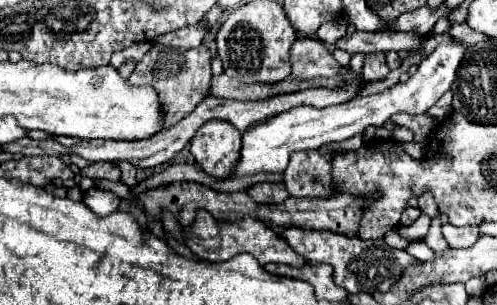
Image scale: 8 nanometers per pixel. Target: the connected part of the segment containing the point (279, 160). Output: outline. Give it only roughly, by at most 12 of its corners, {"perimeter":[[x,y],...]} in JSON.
{"perimeter":[[440,42],[402,86],[300,106],[242,132],[232,178],[284,172],[292,152],[340,142],[450,90],[466,44]]}

